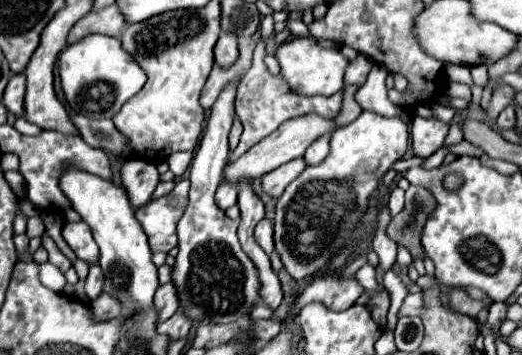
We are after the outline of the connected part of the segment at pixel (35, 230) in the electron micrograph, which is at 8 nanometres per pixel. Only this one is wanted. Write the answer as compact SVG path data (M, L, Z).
M31 217L27 221L27 235L29 237L39 237L43 231L45 231L45 225L43 225L41 217Z

